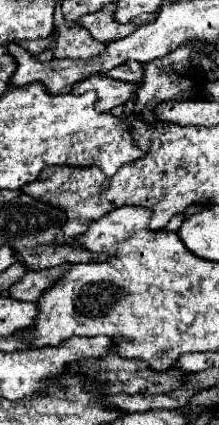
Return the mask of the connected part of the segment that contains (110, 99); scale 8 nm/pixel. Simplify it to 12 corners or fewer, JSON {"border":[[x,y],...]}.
{"border":[[104,75],[78,81],[70,93],[96,91],[96,111],[108,113],[124,105],[132,91]]}

